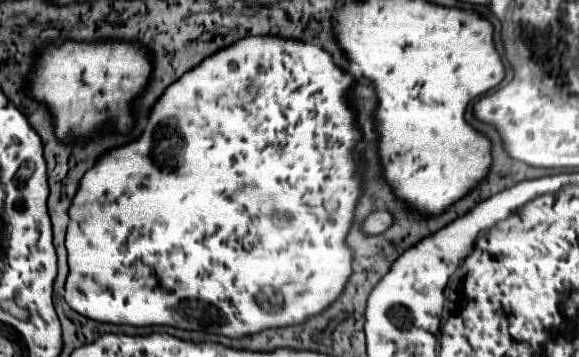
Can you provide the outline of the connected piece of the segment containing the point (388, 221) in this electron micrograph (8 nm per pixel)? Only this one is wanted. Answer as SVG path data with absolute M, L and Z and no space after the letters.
M376 210L376 212L372 212L372 214L366 218L364 230L366 230L368 234L380 234L380 232L384 232L388 226L392 226L392 222L394 222L394 216L392 216L388 210Z

